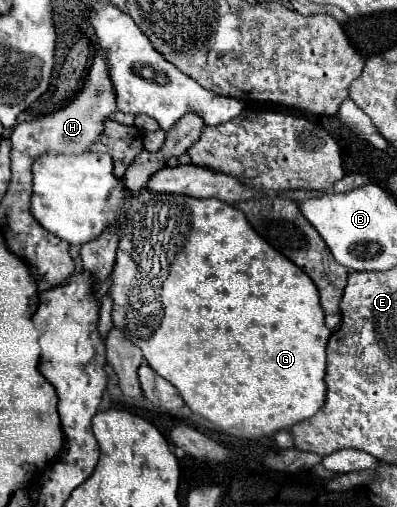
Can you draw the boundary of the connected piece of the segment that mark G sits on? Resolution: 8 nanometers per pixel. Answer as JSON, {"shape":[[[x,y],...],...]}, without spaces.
{"shape":[[[46,153],[32,165],[34,171],[34,195],[32,195],[32,213],[42,227],[50,233],[66,239],[72,245],[84,245],[90,239],[98,239],[106,227],[118,227],[118,251],[114,271],[110,275],[112,283],[108,287],[108,295],[112,297],[112,321],[114,325],[136,345],[142,349],[148,365],[166,381],[170,381],[186,405],[218,425],[224,433],[240,437],[240,439],[258,439],[264,435],[272,435],[280,429],[292,427],[294,423],[304,421],[314,415],[326,399],[326,343],[330,337],[330,329],[324,323],[324,311],[320,307],[318,289],[312,279],[294,263],[290,263],[280,251],[270,247],[256,231],[246,223],[246,215],[238,207],[232,207],[220,199],[196,199],[184,195],[154,195],[148,187],[142,191],[126,191],[126,185],[120,177],[114,175],[114,163],[106,153],[82,153],[82,155],[52,155]]]}

